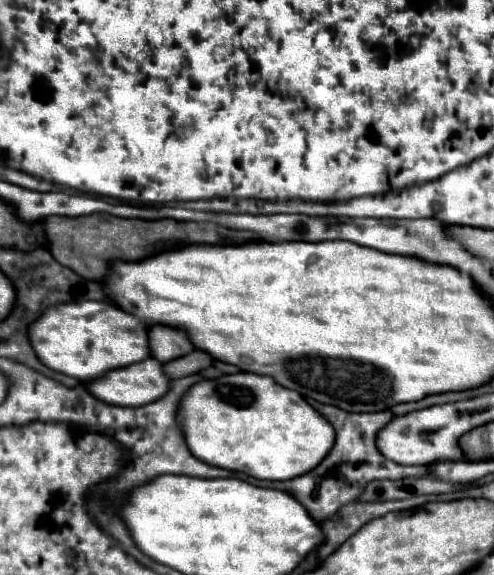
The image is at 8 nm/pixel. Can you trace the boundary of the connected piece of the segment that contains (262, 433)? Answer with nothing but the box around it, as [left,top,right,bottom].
[179,372,335,480]

